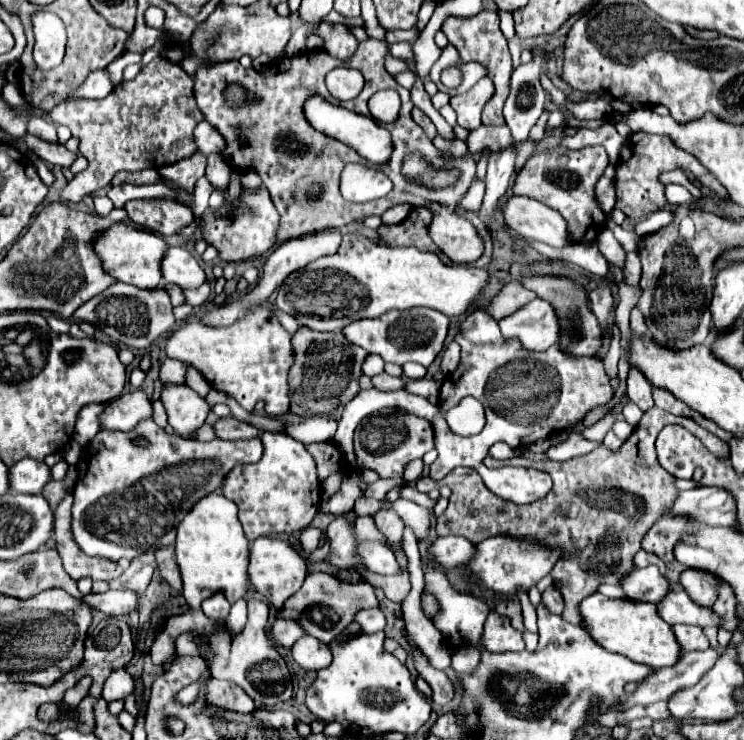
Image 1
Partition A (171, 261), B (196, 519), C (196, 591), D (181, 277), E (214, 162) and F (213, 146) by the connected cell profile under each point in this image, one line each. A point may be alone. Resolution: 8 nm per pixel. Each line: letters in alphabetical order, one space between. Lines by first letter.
A D
B C
E
F

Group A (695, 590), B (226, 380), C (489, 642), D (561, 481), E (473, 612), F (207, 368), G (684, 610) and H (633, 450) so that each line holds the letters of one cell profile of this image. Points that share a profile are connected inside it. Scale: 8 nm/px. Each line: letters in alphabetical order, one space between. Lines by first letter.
A
B F
C
D H
E
G

